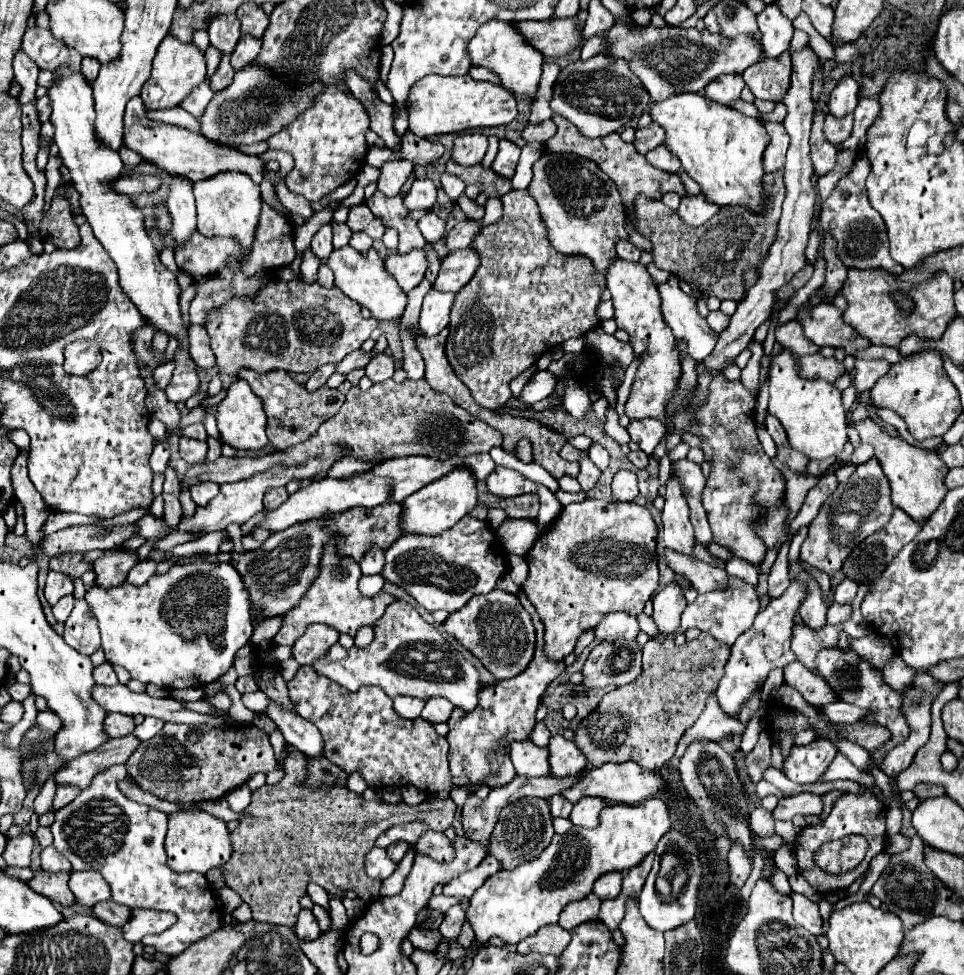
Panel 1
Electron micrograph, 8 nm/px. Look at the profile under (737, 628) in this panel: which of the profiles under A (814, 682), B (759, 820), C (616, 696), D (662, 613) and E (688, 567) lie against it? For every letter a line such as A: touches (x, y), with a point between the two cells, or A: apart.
A: apart
B: apart
C: touches (715, 639)
D: touches (681, 616)
E: touches (717, 590)

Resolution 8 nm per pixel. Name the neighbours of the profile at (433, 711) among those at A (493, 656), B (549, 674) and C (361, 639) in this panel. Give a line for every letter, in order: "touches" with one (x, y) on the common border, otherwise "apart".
A: apart
B: touches (450, 715)
C: apart

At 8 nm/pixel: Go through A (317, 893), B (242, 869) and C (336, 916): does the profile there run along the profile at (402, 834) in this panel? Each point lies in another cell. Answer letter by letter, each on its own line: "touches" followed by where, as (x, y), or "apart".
A: apart
B: touches (399, 824)
C: apart

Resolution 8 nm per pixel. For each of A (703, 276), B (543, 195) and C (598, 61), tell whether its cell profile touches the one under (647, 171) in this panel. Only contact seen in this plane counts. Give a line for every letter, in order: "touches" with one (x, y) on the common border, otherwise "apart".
A: touches (634, 205)
B: touches (597, 167)
C: touches (579, 130)

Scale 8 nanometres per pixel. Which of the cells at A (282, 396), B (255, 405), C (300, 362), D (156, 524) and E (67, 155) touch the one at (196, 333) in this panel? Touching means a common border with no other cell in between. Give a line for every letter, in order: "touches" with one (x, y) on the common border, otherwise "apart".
A: apart
B: apart
C: touches (210, 345)
D: apart
E: touches (188, 339)

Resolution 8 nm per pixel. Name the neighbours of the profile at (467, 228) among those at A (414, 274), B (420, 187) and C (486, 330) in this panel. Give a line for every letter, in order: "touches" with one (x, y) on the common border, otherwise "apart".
A: apart
B: apart
C: touches (476, 235)

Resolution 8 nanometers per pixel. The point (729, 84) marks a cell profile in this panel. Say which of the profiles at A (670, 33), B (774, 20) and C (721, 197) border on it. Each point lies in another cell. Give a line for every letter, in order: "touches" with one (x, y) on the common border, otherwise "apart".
A: touches (718, 77)
B: apart
C: touches (715, 100)

